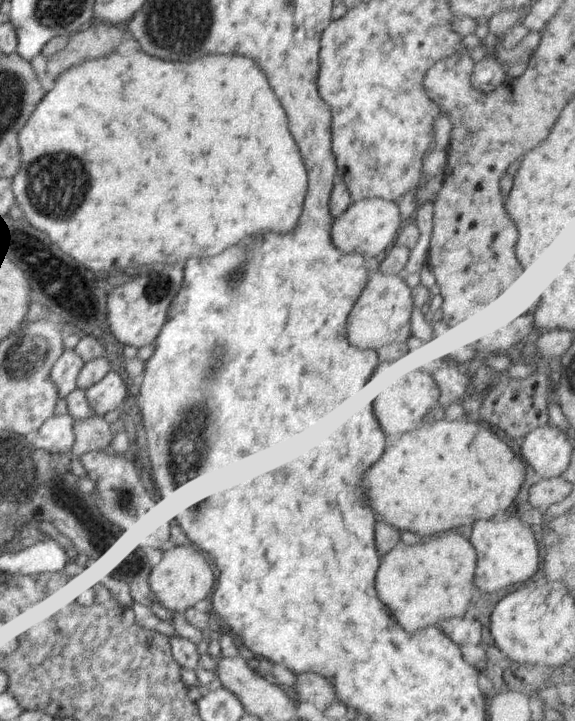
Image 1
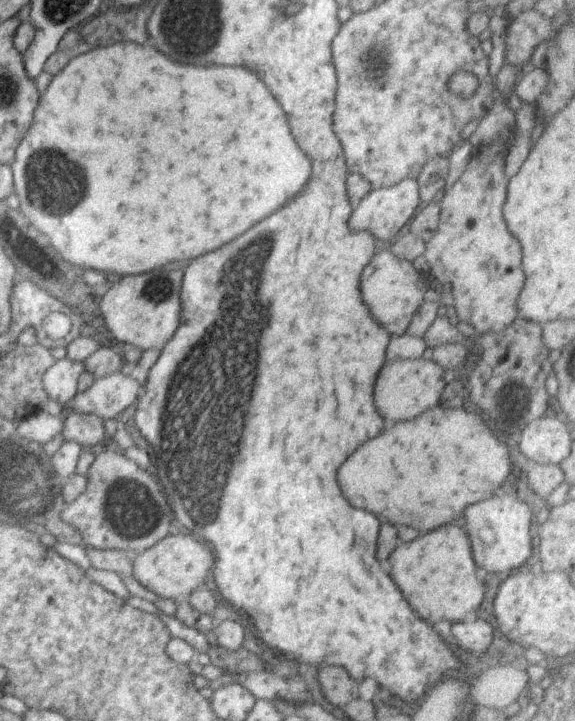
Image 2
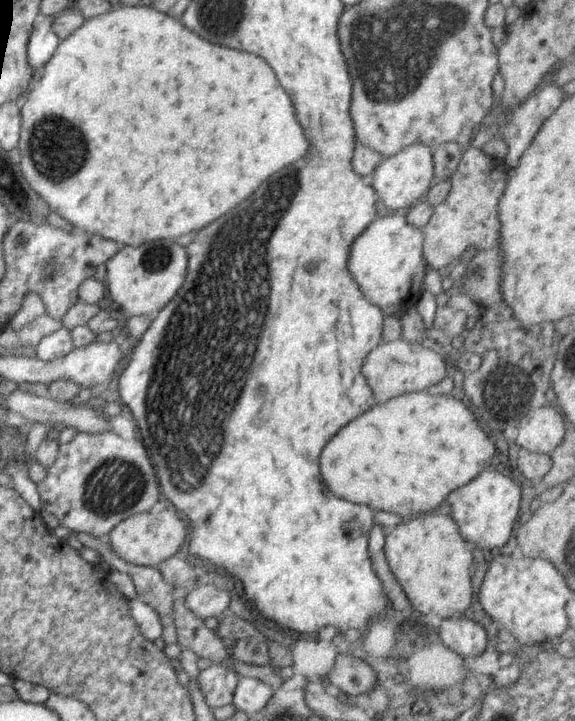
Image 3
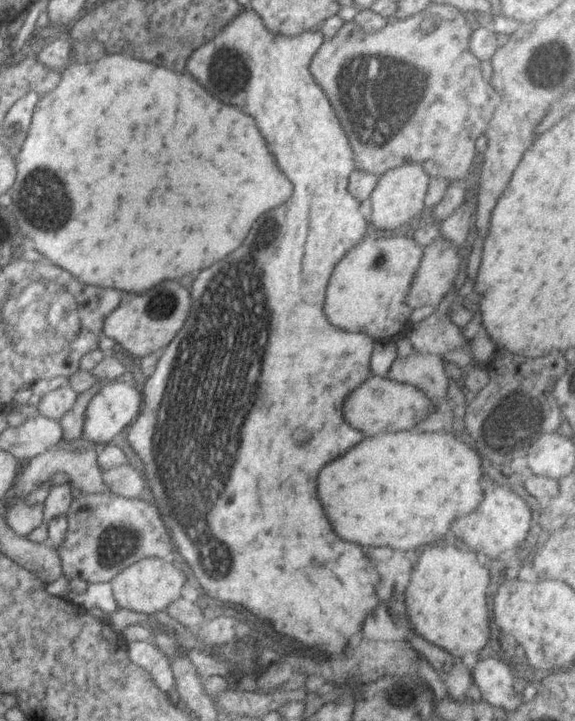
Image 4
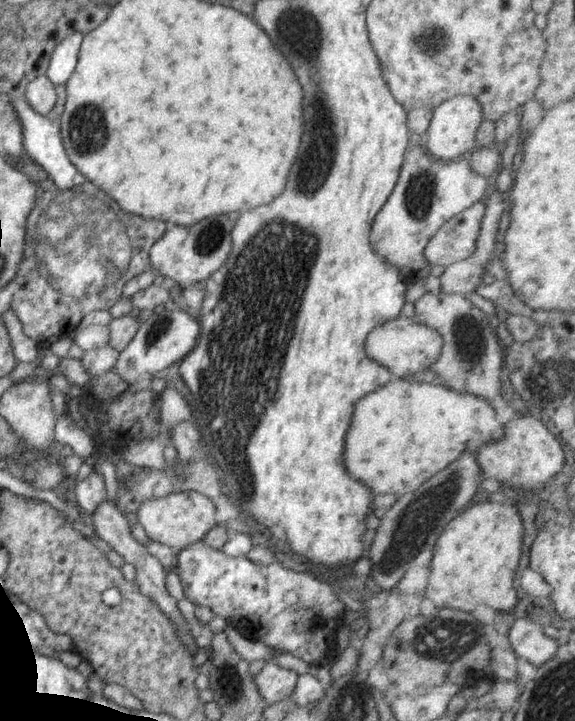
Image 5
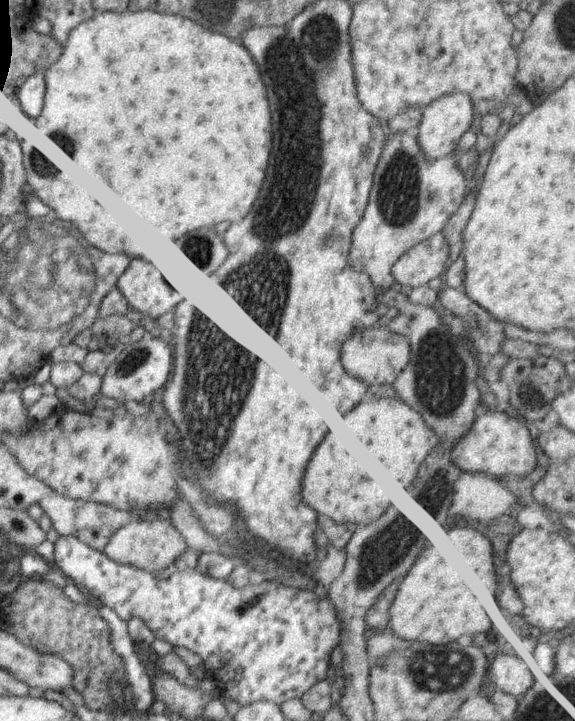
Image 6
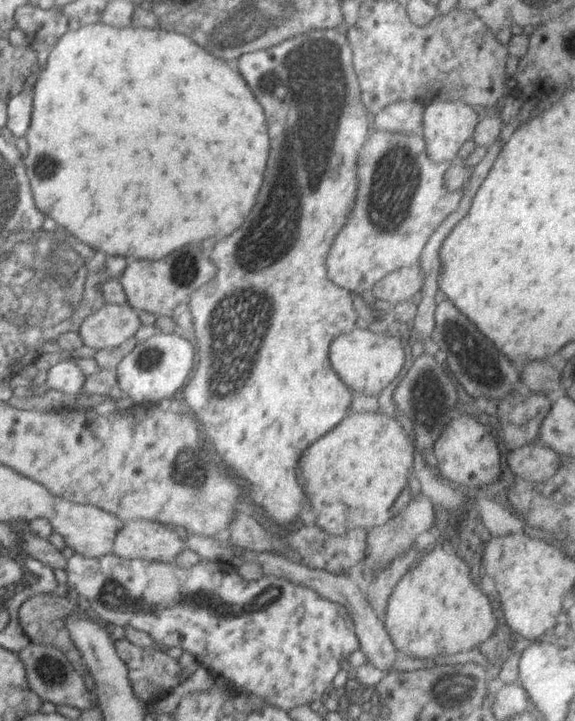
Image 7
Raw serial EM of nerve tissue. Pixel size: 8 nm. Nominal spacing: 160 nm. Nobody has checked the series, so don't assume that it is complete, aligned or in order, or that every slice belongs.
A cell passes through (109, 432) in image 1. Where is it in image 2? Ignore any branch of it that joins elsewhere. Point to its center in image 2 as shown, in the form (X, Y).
(86, 430)

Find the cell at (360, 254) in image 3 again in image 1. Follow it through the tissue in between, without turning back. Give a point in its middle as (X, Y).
(381, 318)

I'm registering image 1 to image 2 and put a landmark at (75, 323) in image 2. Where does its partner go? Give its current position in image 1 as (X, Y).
(72, 320)

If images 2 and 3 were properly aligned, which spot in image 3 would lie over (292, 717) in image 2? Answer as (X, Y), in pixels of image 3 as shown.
(267, 699)

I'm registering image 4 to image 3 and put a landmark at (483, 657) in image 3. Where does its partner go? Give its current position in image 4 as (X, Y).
(500, 690)

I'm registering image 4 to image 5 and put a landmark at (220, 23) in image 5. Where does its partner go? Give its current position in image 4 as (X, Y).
(172, 81)

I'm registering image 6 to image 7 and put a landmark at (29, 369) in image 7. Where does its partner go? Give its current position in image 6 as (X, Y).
(29, 360)

